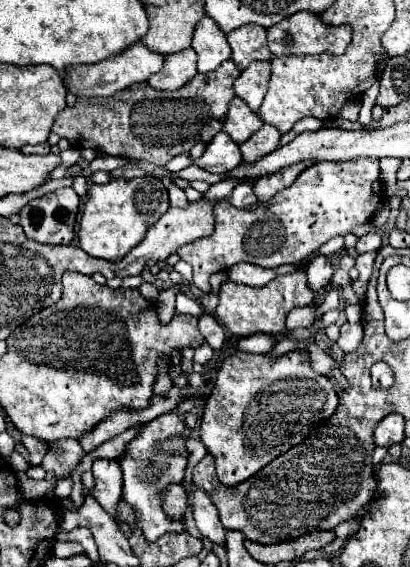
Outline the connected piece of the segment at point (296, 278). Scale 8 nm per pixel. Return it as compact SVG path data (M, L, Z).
M291 273L291 275L281 275L269 281L263 287L251 287L251 285L241 285L233 281L225 281L219 291L219 305L217 305L217 319L231 331L233 335L239 337L249 337L255 333L269 333L269 335L279 335L285 331L285 317L293 307L299 305L311 305L313 303L313 291L307 287L307 277L305 273Z

